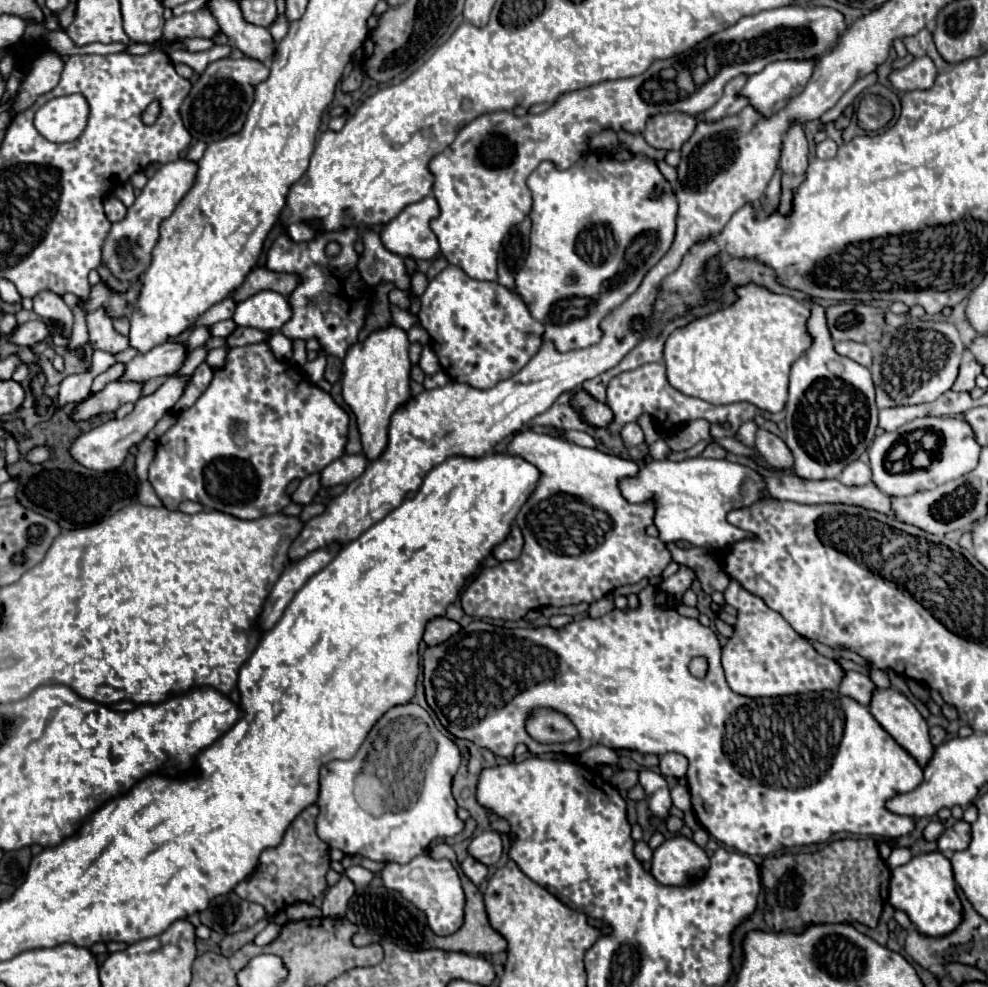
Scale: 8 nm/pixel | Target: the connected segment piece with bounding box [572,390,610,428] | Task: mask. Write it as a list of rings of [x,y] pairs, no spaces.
[[[578,390],[576,396],[572,398],[572,406],[578,408],[584,414],[586,422],[590,422],[592,426],[606,428],[606,420],[610,420],[610,408],[606,408],[604,402],[598,402],[584,390]]]

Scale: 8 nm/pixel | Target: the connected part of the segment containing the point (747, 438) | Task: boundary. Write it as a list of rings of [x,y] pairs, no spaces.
[[[746,422],[746,424],[742,424],[742,428],[738,430],[736,440],[740,440],[740,442],[746,444],[746,446],[754,446],[754,434],[756,434],[756,430],[758,430],[758,426],[756,426],[754,422]]]

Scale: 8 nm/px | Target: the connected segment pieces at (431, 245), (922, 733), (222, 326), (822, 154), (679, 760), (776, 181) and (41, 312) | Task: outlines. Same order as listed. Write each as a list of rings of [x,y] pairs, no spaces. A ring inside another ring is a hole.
[[[432,196],[406,206],[392,222],[388,222],[380,240],[392,254],[414,260],[432,260],[438,256],[438,238],[430,230],[430,220],[438,216],[438,202]]]
[[[886,688],[886,690],[878,690],[874,692],[874,704],[870,706],[870,712],[872,716],[880,722],[880,726],[924,768],[932,754],[934,754],[934,746],[930,742],[930,736],[928,736],[928,724],[926,720],[922,718],[922,714],[916,710],[916,706],[900,692],[892,690],[892,688]]]
[[[222,320],[222,322],[218,322],[218,324],[212,326],[212,336],[222,336],[222,338],[226,338],[226,336],[230,336],[236,328],[238,328],[238,326],[234,324],[234,320]]]
[[[826,138],[826,140],[822,140],[822,142],[816,146],[816,156],[818,156],[818,158],[830,158],[830,156],[836,156],[836,150],[838,150],[836,142],[830,140],[830,138]]]
[[[664,754],[660,756],[660,772],[662,776],[674,776],[674,778],[682,778],[686,776],[688,770],[688,760],[682,754]]]
[[[778,166],[774,176],[772,176],[772,180],[770,180],[770,184],[768,184],[768,188],[766,188],[766,194],[768,194],[766,212],[774,212],[774,208],[776,208],[776,200],[778,200],[778,194],[780,194],[780,178],[782,178],[782,170]]]
[[[40,292],[32,300],[34,300],[34,312],[38,316],[42,316],[44,320],[56,318],[56,320],[60,320],[64,324],[64,328],[68,332],[72,330],[74,316],[72,316],[70,308],[64,304],[64,300],[58,294],[54,294],[54,292]]]

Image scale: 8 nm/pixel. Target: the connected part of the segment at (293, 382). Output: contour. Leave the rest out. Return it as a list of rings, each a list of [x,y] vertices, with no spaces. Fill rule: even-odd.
[[[250,344],[250,346],[228,350],[226,366],[214,372],[214,380],[212,380],[210,388],[198,398],[198,402],[192,408],[180,412],[180,420],[164,436],[160,436],[156,440],[156,456],[150,464],[150,478],[148,480],[168,510],[178,510],[182,500],[192,500],[192,502],[198,500],[204,508],[220,510],[220,512],[238,516],[242,520],[254,520],[254,518],[262,518],[266,514],[276,514],[292,502],[290,496],[286,494],[286,488],[292,480],[300,480],[312,472],[322,472],[330,462],[334,462],[336,458],[340,458],[344,454],[344,446],[348,440],[348,422],[350,422],[346,410],[340,408],[332,400],[332,396],[328,392],[324,392],[320,386],[316,386],[312,382],[308,384],[296,370],[298,368],[292,368],[288,362],[276,360],[276,356],[270,352],[268,344]]]

